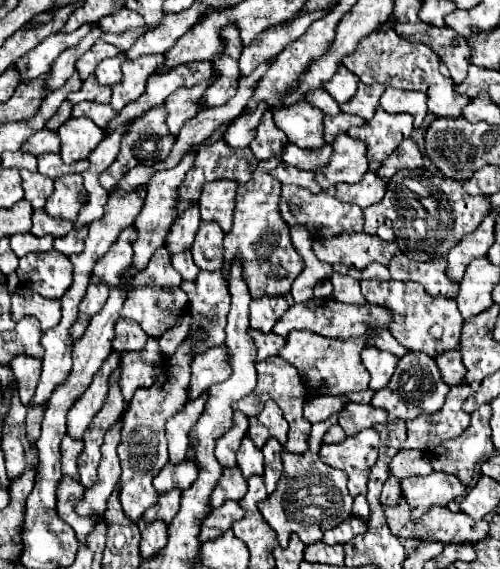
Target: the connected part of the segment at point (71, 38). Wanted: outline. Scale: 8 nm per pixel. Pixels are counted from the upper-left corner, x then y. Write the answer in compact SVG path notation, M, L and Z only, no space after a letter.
M86 24L86 26L80 26L78 30L70 32L70 34L62 34L62 32L56 32L48 38L44 38L44 42L40 42L36 48L32 48L28 54L24 54L16 66L22 74L22 80L32 80L32 78L38 78L40 74L48 72L50 66L54 64L54 60L70 46L78 44L96 24Z

